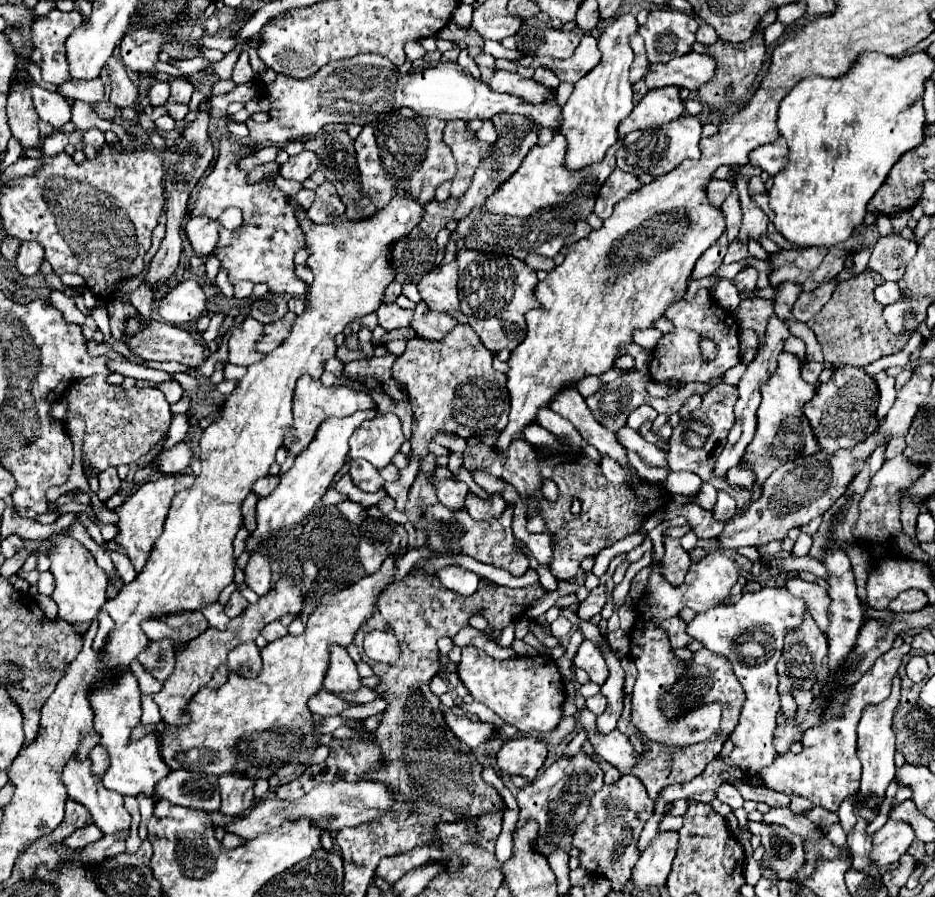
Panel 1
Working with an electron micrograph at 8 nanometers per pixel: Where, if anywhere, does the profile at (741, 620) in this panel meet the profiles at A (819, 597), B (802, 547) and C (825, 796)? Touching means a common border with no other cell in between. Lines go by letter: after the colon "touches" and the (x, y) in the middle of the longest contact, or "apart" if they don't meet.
A: touches (797, 597)
B: apart
C: touches (766, 766)

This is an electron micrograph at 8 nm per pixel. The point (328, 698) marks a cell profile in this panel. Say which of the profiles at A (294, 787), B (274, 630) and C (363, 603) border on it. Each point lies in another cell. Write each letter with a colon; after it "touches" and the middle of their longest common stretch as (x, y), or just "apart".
A: apart
B: apart
C: touches (308, 706)

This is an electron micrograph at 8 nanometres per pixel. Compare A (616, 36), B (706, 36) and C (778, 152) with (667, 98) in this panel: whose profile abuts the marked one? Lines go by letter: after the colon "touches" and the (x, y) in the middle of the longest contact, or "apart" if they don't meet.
A: touches (624, 119)
B: apart
C: apart

